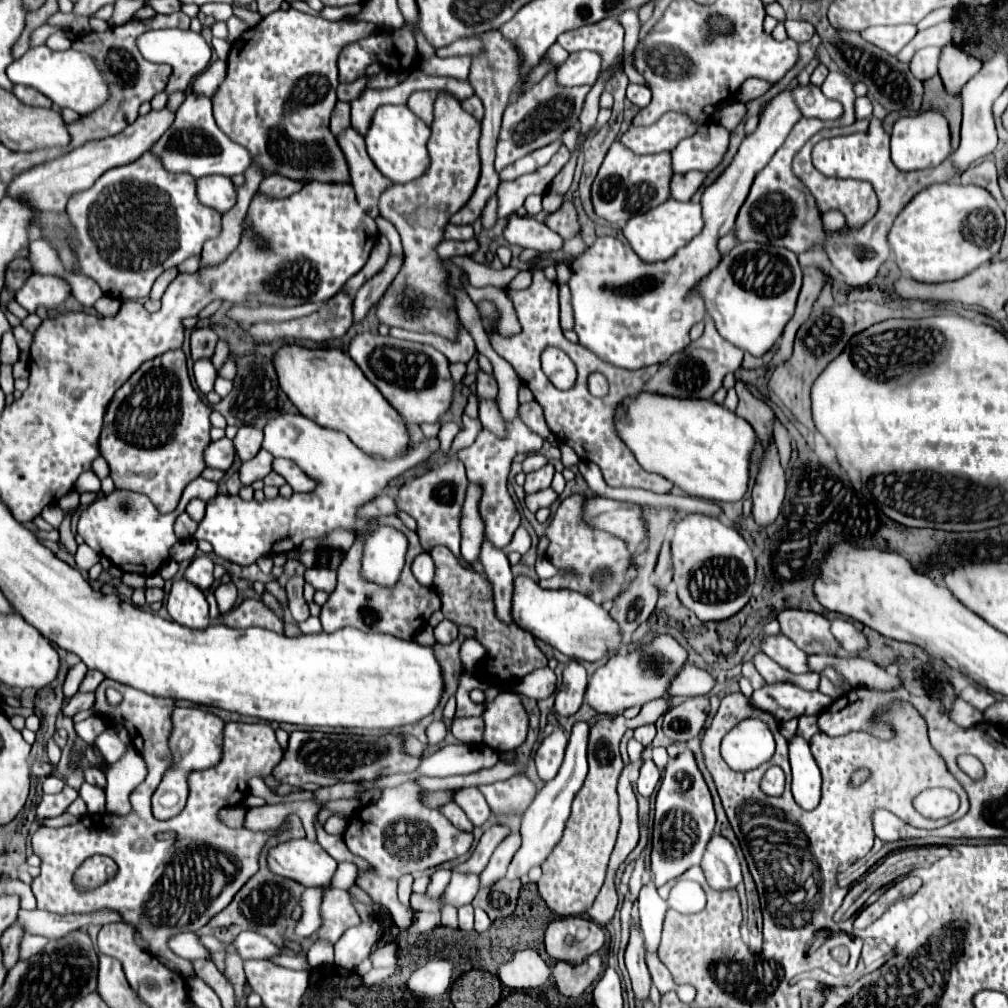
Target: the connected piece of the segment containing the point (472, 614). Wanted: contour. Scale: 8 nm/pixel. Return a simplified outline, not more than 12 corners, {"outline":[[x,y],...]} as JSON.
{"outline":[[435,547],[443,615],[487,651],[489,685],[547,667],[535,637],[497,619],[493,589],[447,547]]}

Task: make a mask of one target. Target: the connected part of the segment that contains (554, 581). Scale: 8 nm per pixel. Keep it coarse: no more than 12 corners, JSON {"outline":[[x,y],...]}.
{"outline":[[579,493],[547,527],[547,559],[573,575],[539,581],[603,605],[635,561],[623,539],[583,523]]}

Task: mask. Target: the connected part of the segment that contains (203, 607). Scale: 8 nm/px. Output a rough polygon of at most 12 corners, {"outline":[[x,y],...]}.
{"outline":[[185,579],[173,583],[167,611],[195,631],[211,625],[203,591]]}

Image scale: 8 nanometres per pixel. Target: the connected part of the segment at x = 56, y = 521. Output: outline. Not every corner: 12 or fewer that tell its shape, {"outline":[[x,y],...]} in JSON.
{"outline":[[57,503],[47,505],[40,515],[55,529],[64,513]]}

